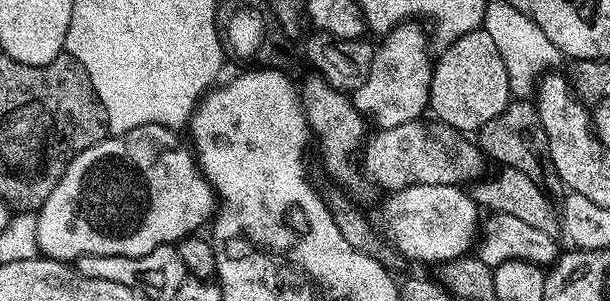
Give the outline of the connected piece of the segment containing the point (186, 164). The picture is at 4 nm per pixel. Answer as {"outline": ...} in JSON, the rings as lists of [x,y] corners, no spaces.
{"outline":[[[147,124],[131,128],[126,134],[108,136],[99,144],[79,152],[67,172],[55,184],[51,196],[36,211],[38,248],[44,257],[72,263],[82,254],[99,256],[143,256],[157,246],[176,244],[190,237],[214,217],[219,198],[212,184],[197,165],[194,151],[181,146],[174,131],[167,126]]]}

